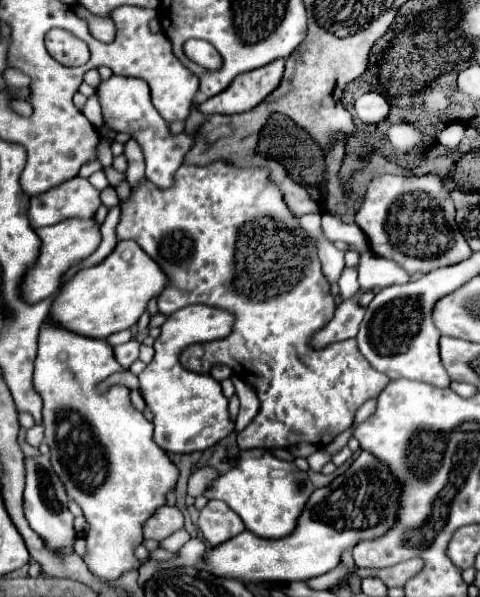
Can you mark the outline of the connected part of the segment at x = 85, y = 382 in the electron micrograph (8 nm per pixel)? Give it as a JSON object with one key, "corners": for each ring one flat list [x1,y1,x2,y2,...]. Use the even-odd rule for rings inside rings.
{"corners":[[51,318,43,322,39,330,33,386,43,400,45,442,51,448,51,464,55,474,65,484,69,498,83,508,83,516,89,522,89,532,85,536,87,552,83,560,93,574,107,580,117,580,125,572,139,568,141,562,135,558,135,548,143,542,141,528,145,520,165,504,165,494,175,486,179,476,179,470,169,460,165,450,153,442,153,424,133,408,129,388,113,384,107,392,99,392,99,384,103,380,123,370,125,368,115,360,113,346,107,340,79,336,61,328]]}

